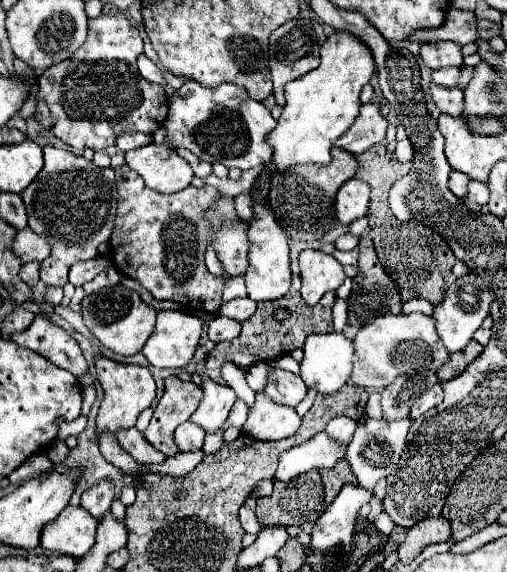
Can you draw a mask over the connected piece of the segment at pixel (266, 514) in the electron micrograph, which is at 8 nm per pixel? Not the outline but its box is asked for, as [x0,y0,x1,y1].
[256,469,326,525]

